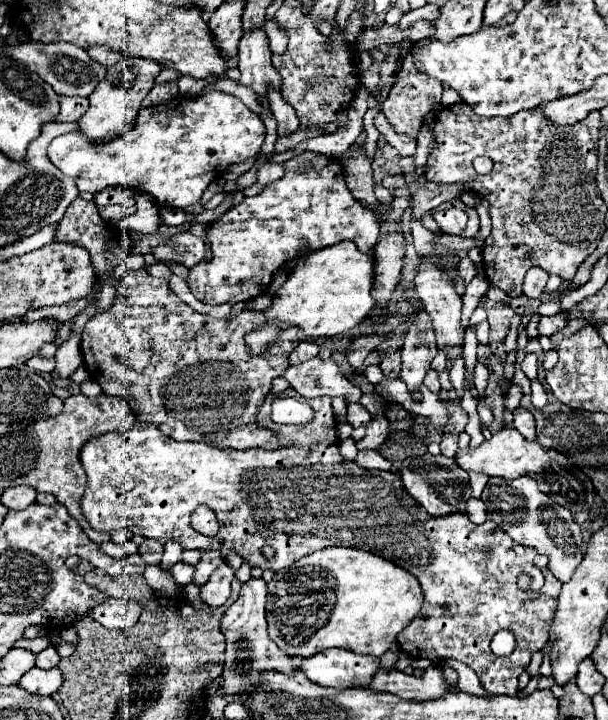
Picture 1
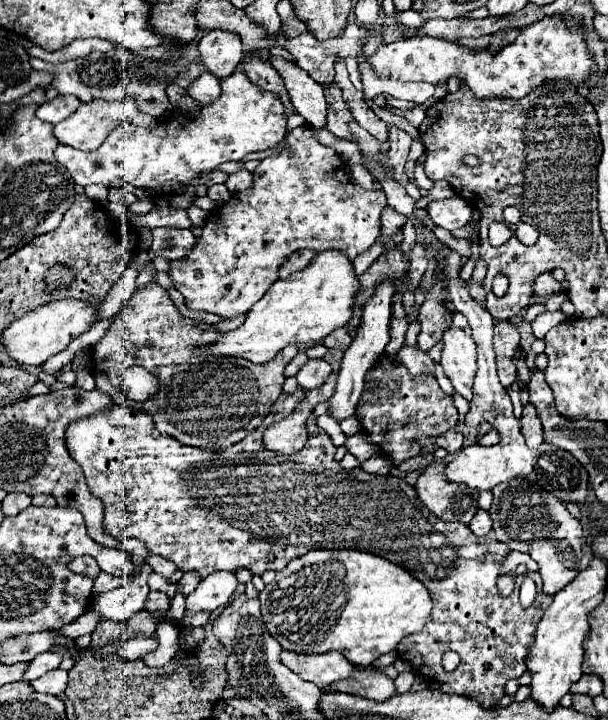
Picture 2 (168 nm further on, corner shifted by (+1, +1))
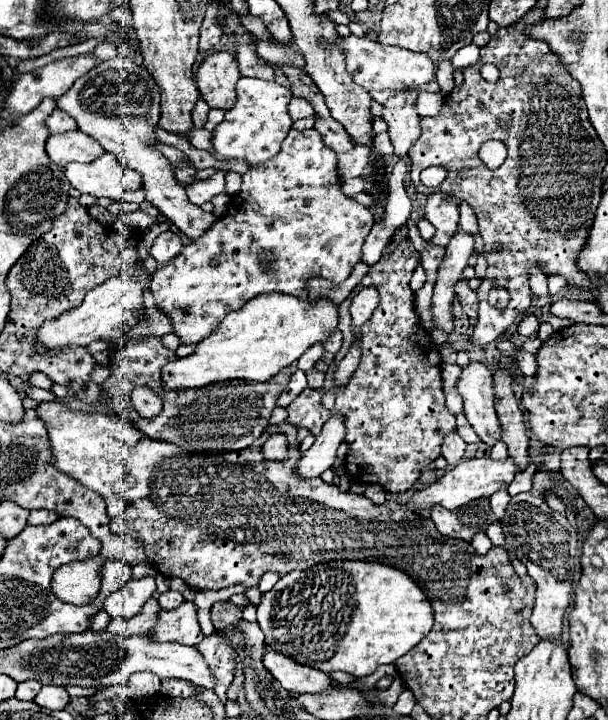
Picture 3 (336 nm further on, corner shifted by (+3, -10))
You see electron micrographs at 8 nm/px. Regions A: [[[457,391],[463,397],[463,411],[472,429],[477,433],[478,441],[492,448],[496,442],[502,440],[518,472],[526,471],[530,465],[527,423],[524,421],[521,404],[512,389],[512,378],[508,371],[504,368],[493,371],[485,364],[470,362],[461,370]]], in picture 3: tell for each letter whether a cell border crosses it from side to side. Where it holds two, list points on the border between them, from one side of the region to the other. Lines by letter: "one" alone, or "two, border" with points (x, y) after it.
A: two, border (493, 371), (494, 407), (500, 424), (501, 439)

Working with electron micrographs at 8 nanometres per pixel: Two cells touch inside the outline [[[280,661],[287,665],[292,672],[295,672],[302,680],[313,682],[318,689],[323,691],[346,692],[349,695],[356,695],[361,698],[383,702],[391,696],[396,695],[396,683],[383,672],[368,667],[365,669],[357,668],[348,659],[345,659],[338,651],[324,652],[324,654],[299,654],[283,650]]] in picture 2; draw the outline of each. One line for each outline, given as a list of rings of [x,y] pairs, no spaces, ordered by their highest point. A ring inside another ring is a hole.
[[[283,650],[280,661],[302,680],[313,682],[318,689],[327,688],[337,681],[348,679],[358,668],[338,651],[324,654],[299,654]]]
[[[373,667],[358,668],[351,672],[348,679],[337,681],[322,690],[346,692],[349,695],[356,695],[375,702],[388,700],[397,693],[394,679],[389,678],[379,670],[373,669]]]

